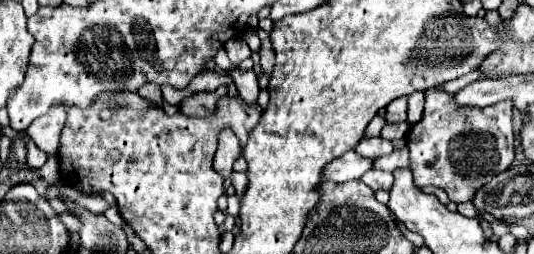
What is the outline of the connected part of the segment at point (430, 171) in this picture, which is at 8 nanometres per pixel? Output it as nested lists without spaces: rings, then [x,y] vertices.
[[[441,87],[429,89],[423,119],[407,133],[409,163],[417,185],[439,187],[449,195],[463,195],[463,201],[471,201],[479,187],[507,171],[515,159],[511,107],[513,103],[503,101],[487,109],[459,109],[451,93],[441,91]]]

